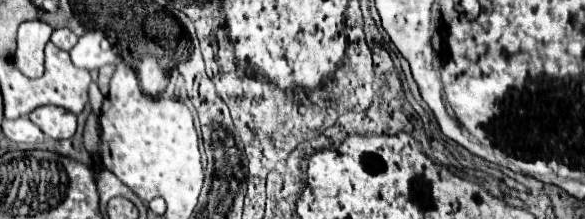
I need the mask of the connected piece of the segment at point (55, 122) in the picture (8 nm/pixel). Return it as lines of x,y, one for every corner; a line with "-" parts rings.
39,105
31,113
31,121
51,139
69,139
77,127
77,115
57,105

